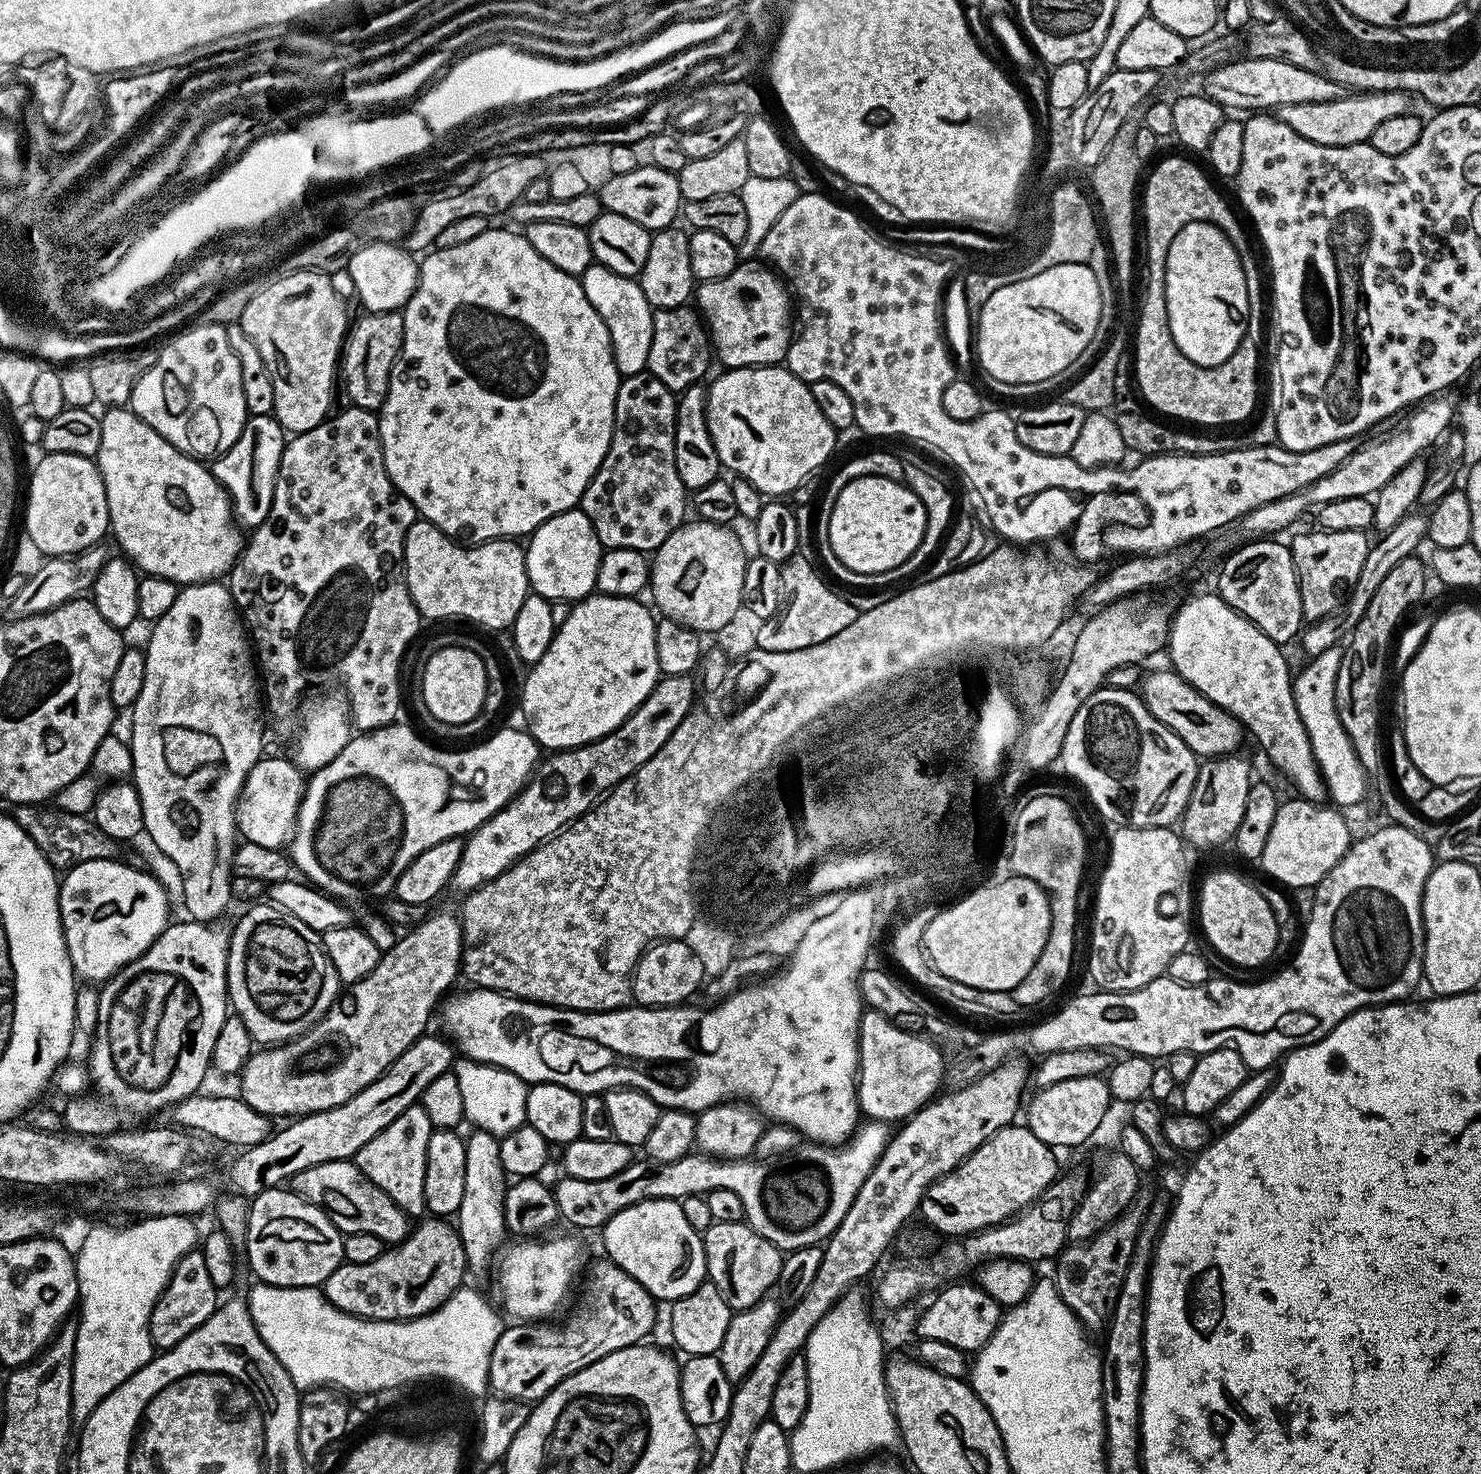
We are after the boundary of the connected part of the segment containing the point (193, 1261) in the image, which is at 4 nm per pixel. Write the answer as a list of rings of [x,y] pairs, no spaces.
[[[193,1250],[187,1252],[183,1258],[174,1266],[172,1277],[164,1287],[164,1292],[158,1298],[154,1310],[150,1314],[148,1333],[153,1345],[163,1350],[178,1346],[186,1334],[194,1334],[210,1314],[214,1314],[218,1307],[218,1289],[214,1281],[210,1279],[210,1273],[206,1270],[206,1258],[203,1251]]]

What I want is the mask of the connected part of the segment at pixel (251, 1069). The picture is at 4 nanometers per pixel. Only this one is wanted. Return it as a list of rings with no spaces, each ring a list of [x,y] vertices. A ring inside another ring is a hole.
[[[436,912],[429,920],[421,922],[417,928],[409,930],[405,936],[401,935],[397,939],[396,944],[390,951],[381,955],[378,966],[374,966],[374,970],[370,970],[370,974],[366,974],[366,978],[362,978],[358,982],[347,985],[346,990],[341,991],[336,1001],[330,1006],[330,1010],[326,1015],[313,1024],[311,1028],[302,1036],[297,1036],[295,1040],[289,1040],[286,1044],[278,1044],[275,1046],[264,1046],[259,1050],[253,1051],[252,1056],[244,1064],[244,1069],[238,1073],[238,1081],[240,1080],[240,1089],[238,1095],[240,1099],[246,1101],[255,1112],[261,1112],[263,1116],[269,1118],[277,1118],[276,1116],[288,1116],[286,1118],[299,1118],[310,1115],[312,1112],[326,1111],[331,1108],[342,1106],[342,1102],[346,1102],[350,1098],[354,1098],[354,1094],[358,1094],[362,1090],[366,1090],[366,1086],[370,1086],[370,1082],[374,1082],[381,1076],[385,1070],[393,1064],[406,1050],[410,1050],[410,1046],[414,1041],[420,1039],[429,1031],[428,1019],[433,1019],[434,1013],[437,1011],[438,1005],[445,999],[448,987],[455,982],[456,976],[461,975],[460,956],[464,953],[464,931],[460,929],[460,921],[455,915],[452,916],[448,912]]]

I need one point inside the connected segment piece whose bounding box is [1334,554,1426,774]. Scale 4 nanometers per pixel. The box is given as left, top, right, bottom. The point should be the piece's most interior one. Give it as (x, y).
(1361, 677)

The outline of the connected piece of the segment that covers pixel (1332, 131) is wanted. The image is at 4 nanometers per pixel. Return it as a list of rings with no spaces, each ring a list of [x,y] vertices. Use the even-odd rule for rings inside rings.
[[[1366,92],[1363,94],[1346,94],[1330,102],[1298,102],[1298,106],[1282,106],[1278,109],[1278,118],[1322,146],[1350,146],[1371,141],[1374,130],[1386,118],[1398,118],[1398,114],[1410,111],[1409,93],[1407,92]]]

